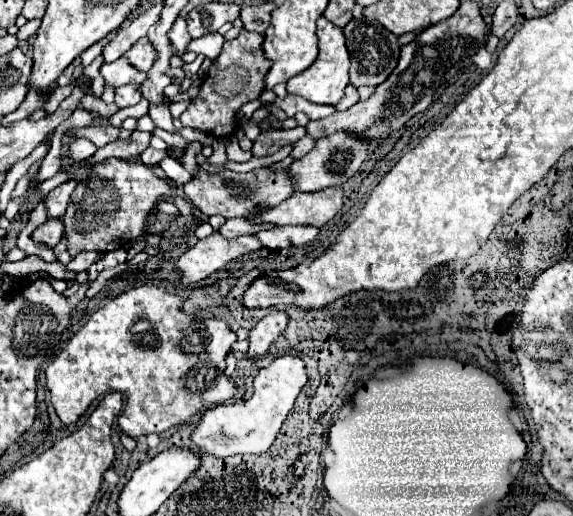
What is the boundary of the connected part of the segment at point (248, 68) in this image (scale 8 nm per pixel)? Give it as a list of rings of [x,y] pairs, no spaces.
[[[243,30],[235,40],[223,44],[221,54],[213,60],[207,78],[201,84],[199,96],[181,114],[181,124],[189,128],[203,130],[215,138],[229,138],[237,126],[235,112],[249,100],[255,100],[263,90],[263,78],[269,72],[269,60],[265,60],[261,50],[263,36],[257,32]]]

